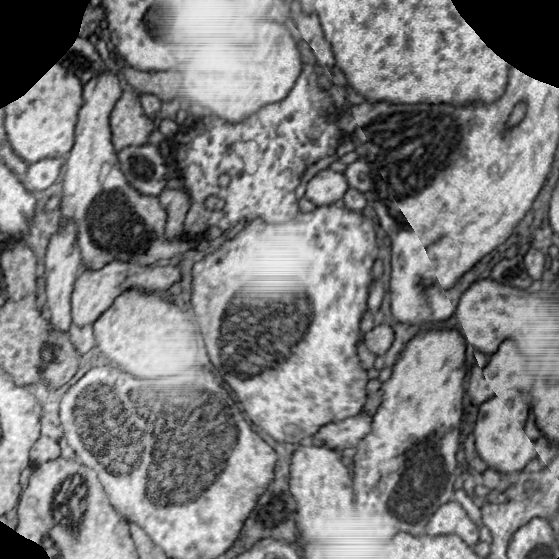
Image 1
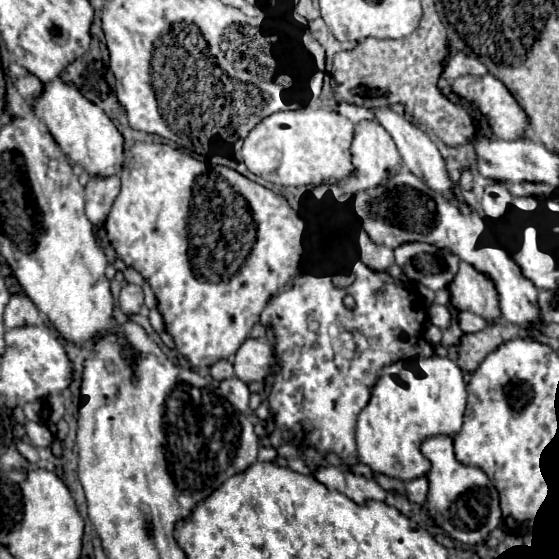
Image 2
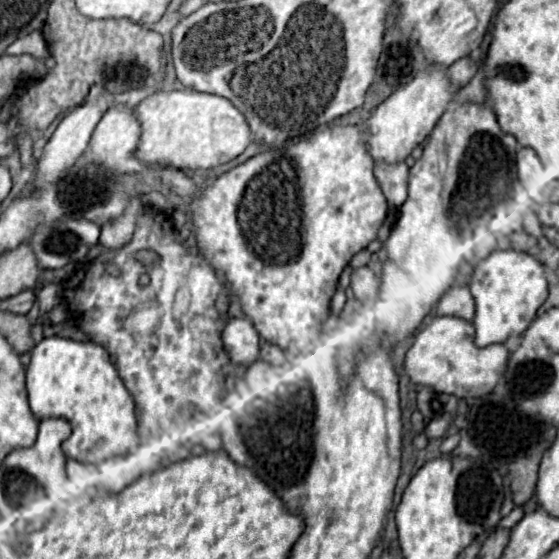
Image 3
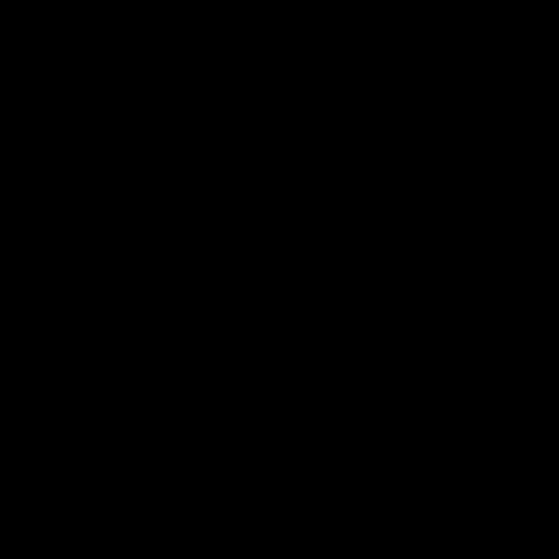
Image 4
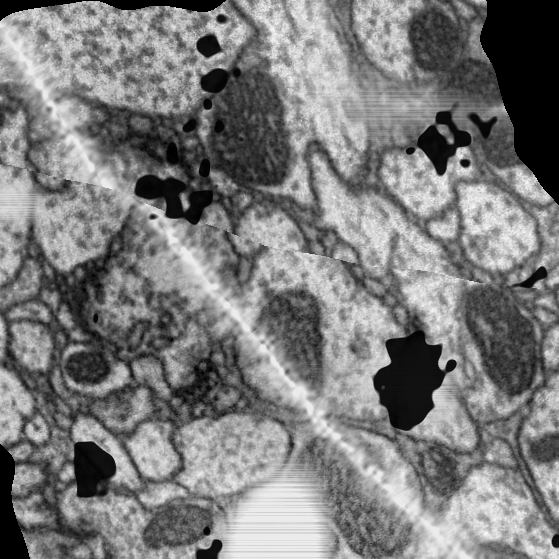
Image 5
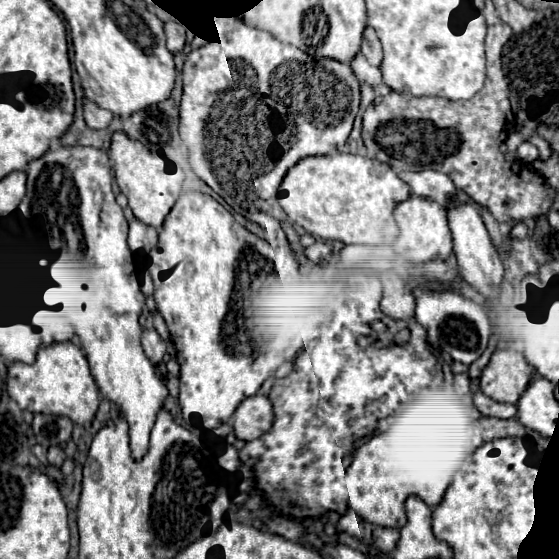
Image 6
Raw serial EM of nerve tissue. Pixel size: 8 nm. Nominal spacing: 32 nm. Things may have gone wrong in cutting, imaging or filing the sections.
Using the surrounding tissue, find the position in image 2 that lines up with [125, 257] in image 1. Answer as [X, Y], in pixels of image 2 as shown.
[370, 190]

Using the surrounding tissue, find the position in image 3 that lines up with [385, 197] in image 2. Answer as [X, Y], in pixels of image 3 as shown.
[107, 177]

